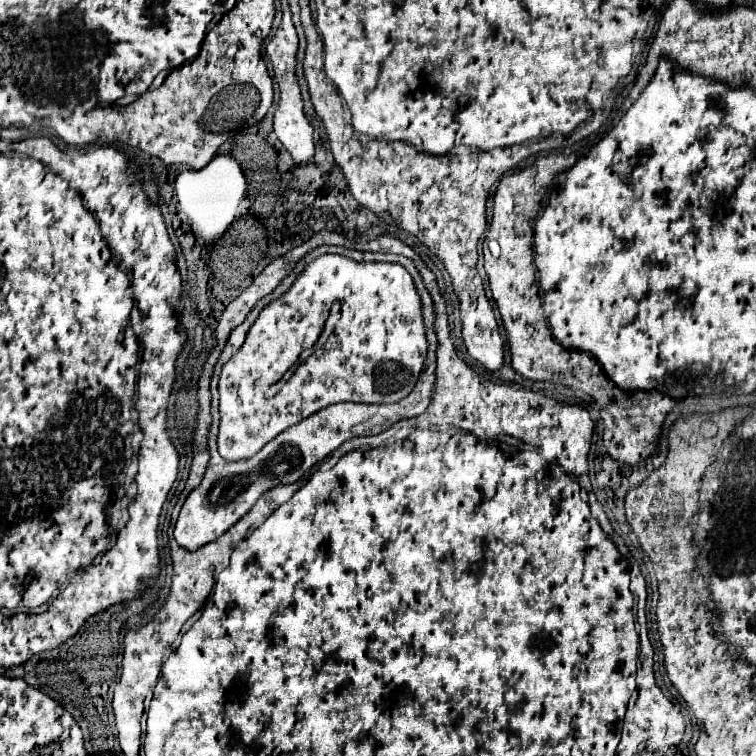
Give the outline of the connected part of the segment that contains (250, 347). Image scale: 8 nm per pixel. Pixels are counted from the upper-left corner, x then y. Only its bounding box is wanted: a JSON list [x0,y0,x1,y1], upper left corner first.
[219,255,427,461]

